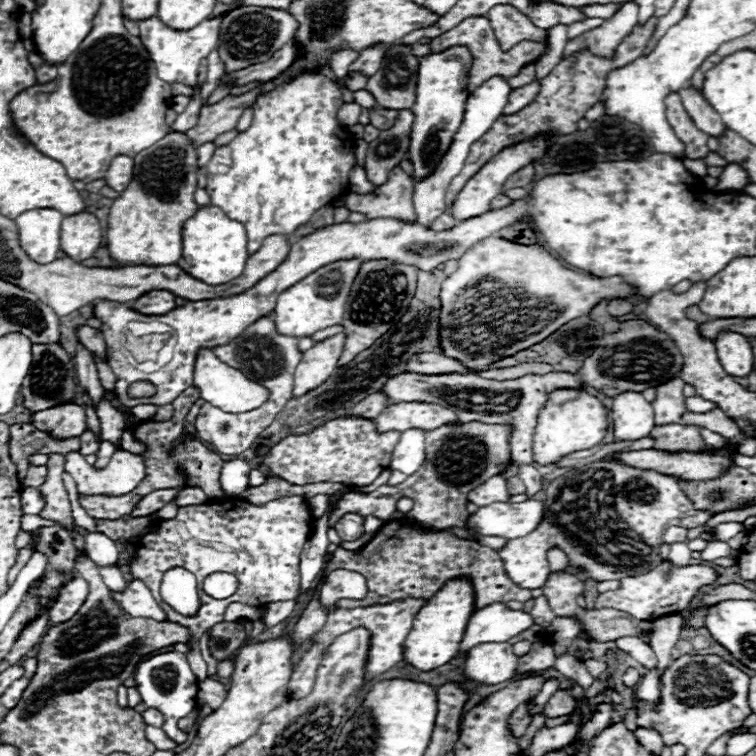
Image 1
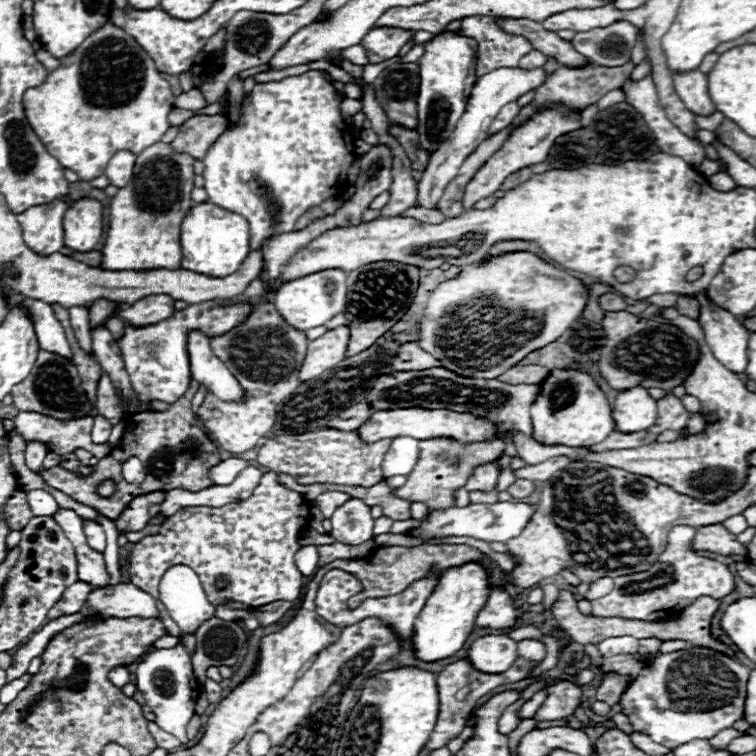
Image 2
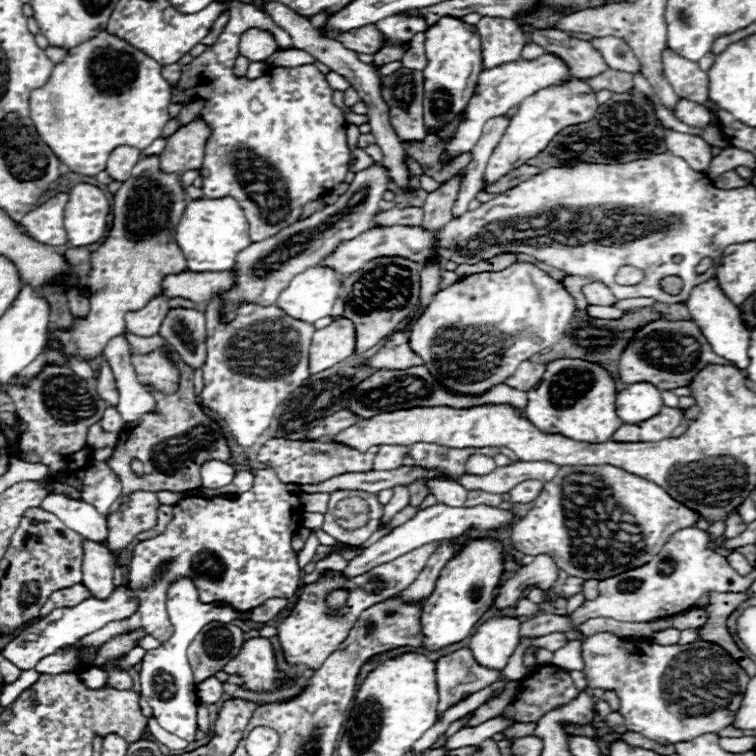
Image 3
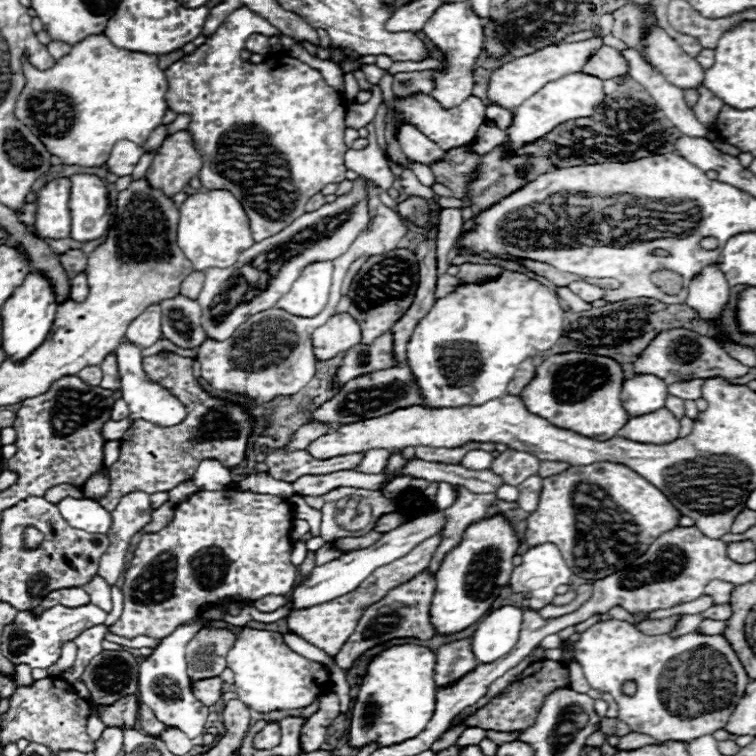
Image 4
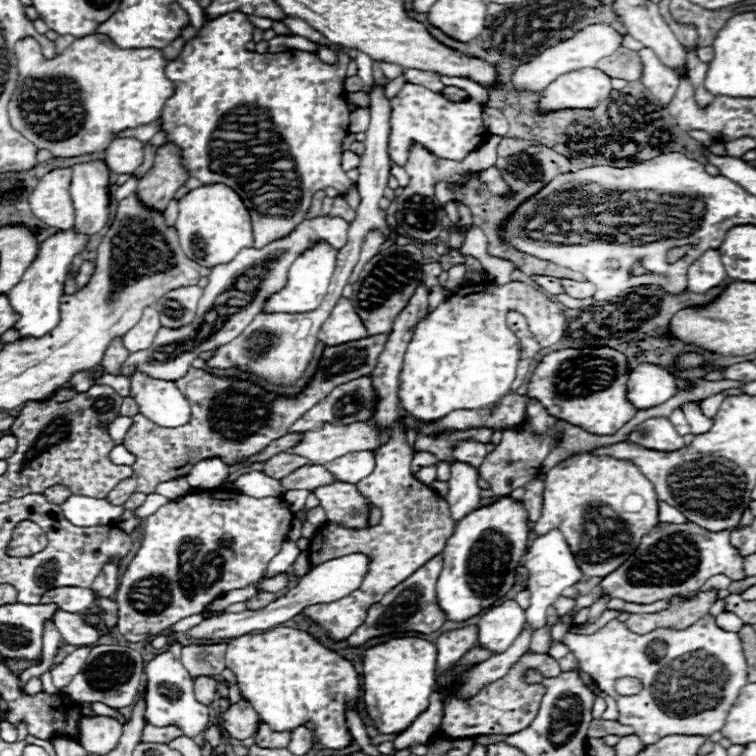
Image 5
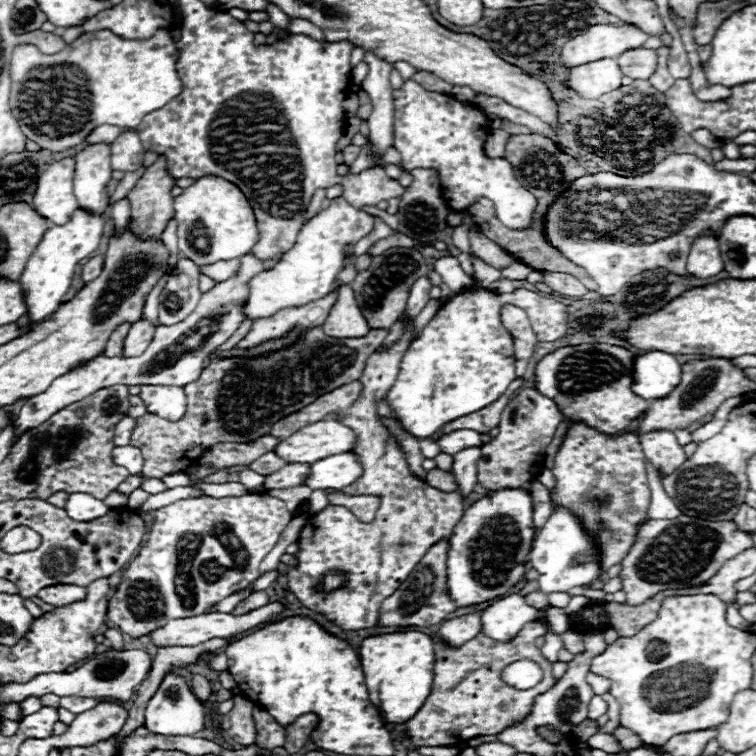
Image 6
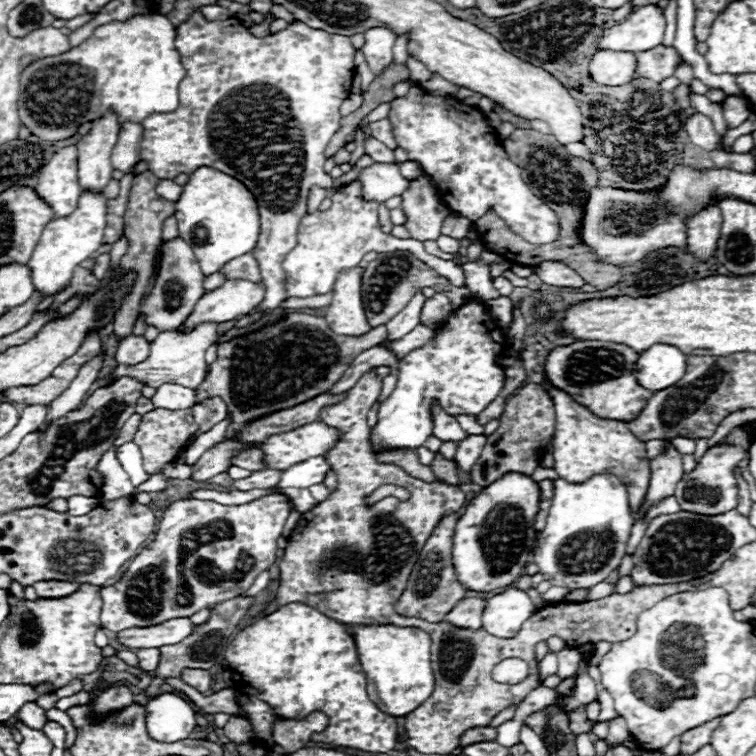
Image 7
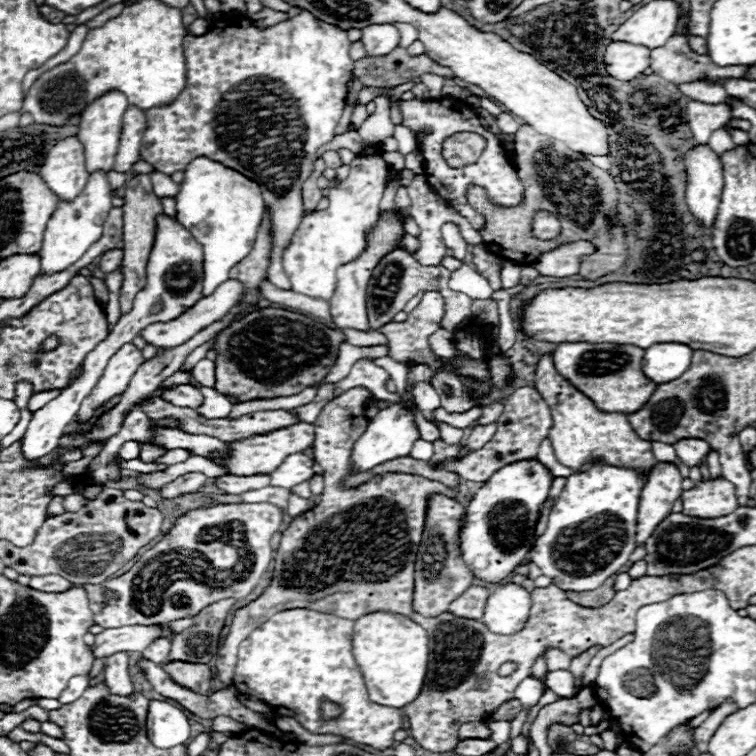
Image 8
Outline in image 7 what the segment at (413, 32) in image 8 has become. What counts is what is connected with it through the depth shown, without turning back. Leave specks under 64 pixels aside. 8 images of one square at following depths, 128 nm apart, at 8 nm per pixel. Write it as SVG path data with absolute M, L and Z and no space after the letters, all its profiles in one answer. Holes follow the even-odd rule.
M402 36L396 40L396 44L394 44L394 62L396 64L406 64L406 60L408 60L406 44L408 44L408 40L402 38Z

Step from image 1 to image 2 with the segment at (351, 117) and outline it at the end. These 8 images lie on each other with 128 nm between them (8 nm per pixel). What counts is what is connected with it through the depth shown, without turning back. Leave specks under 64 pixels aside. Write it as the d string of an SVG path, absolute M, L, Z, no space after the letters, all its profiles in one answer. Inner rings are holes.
M344 98L344 102L342 102L342 108L340 108L340 112L342 112L342 118L354 116L354 114L358 114L360 110L362 110L362 102L360 102L360 100L352 100L352 98Z

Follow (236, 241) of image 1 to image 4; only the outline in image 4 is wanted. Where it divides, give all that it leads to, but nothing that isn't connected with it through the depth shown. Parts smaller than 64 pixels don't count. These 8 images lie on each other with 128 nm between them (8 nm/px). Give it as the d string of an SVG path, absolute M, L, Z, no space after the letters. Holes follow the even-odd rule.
M228 190L198 192L188 196L180 204L180 222L178 222L178 246L192 262L194 270L204 272L208 268L228 268L236 262L240 252L254 244L248 216L240 202Z

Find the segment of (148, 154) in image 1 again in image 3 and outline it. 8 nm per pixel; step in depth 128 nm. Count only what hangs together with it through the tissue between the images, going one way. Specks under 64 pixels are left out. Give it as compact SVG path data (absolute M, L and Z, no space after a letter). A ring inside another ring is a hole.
M160 154L140 156L132 176L114 194L112 228L104 244L90 258L92 270L86 280L92 292L90 312L86 318L74 320L72 330L56 330L56 338L64 342L68 354L74 354L78 360L100 356L104 344L126 330L124 314L144 308L152 296L162 294L160 282L166 274L186 270L186 258L174 240L186 204L188 198L180 176L160 170Z

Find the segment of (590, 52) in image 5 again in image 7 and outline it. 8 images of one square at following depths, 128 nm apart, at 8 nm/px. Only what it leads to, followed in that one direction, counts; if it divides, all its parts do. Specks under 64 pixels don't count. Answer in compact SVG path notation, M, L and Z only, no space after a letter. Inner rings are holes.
M650 4L644 8L634 8L624 22L602 32L596 48L614 52L644 52L662 44L664 28L666 20L658 6Z

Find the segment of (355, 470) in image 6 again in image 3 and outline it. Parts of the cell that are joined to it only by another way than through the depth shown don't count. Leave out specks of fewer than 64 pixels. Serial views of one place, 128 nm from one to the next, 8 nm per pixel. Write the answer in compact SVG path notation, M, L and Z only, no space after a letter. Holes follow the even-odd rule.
M394 444L392 448L384 446L380 448L376 460L374 460L374 470L396 470L404 466L404 458L410 454L410 448L404 448L402 444Z

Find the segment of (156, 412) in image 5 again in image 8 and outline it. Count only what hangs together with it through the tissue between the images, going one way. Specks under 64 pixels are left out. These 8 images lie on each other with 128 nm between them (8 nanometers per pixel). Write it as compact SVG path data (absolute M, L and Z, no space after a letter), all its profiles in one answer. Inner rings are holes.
M180 384L172 390L166 390L162 394L162 400L168 400L170 404L176 404L180 408L198 408L204 398L198 388L194 388L190 384Z

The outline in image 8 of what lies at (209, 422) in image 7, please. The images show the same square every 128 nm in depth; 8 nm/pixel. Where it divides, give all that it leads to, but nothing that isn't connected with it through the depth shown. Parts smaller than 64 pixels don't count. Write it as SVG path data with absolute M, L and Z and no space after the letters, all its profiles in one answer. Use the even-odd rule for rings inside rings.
M190 378L190 384L196 386L196 388L202 392L202 396L204 396L204 404L202 404L202 408L196 410L202 418L208 418L208 420L228 418L230 408L232 408L232 402L230 402L224 394L216 392L214 388L206 388L206 386L198 384L194 378Z

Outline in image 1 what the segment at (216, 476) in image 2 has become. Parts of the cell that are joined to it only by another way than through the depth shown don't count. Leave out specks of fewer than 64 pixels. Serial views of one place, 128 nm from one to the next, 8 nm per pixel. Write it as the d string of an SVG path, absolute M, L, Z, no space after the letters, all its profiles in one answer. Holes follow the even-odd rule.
M230 460L230 462L224 462L222 466L222 474L220 474L220 484L224 488L224 492L228 496L234 496L238 498L246 488L250 488L248 484L248 476L250 476L250 466L248 462L244 460Z

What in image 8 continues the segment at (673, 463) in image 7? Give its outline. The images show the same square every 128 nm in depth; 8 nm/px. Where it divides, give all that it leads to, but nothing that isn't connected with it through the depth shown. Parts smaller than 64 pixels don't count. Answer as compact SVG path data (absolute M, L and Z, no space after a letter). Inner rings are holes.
M658 462L650 472L638 500L636 542L644 544L654 528L672 512L672 502L682 494L680 470L670 462Z

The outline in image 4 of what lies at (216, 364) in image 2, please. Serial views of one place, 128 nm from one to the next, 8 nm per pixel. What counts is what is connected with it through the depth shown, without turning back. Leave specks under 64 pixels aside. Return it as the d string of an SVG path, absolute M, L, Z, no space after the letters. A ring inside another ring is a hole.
M174 296L160 302L162 306L162 336L178 348L200 348L206 340L202 330L202 310L196 300Z

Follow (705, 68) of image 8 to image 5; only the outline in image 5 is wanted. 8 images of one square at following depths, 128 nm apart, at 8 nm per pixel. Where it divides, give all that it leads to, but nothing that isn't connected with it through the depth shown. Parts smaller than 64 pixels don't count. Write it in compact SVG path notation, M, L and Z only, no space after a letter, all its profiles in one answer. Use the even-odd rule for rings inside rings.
M618 48L612 56L600 60L600 64L596 64L596 68L600 68L604 74L612 76L612 78L622 78L622 80L638 80L642 74L642 64L638 58L638 52L628 50L628 48Z

